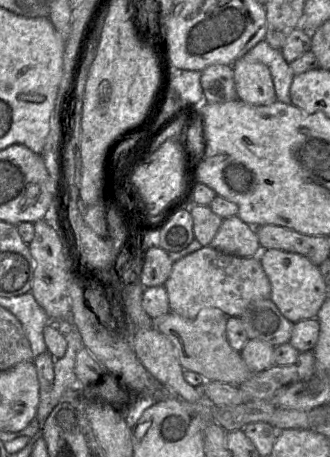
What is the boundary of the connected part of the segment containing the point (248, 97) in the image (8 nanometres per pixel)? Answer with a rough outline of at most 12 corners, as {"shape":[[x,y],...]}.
{"shape":[[243,57],[232,65],[238,99],[277,100],[268,67]]}

